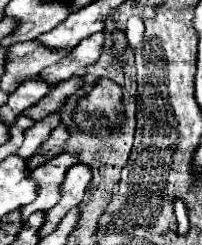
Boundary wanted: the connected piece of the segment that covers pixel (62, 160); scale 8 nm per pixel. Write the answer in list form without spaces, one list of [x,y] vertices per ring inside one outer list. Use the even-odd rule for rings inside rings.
[[[57,155],[51,161],[39,165],[37,169],[33,169],[31,179],[35,179],[35,183],[39,183],[39,195],[35,197],[35,201],[31,205],[19,209],[25,221],[31,213],[47,211],[59,201],[59,185],[63,181],[63,175],[75,163],[77,163],[75,155]]]

